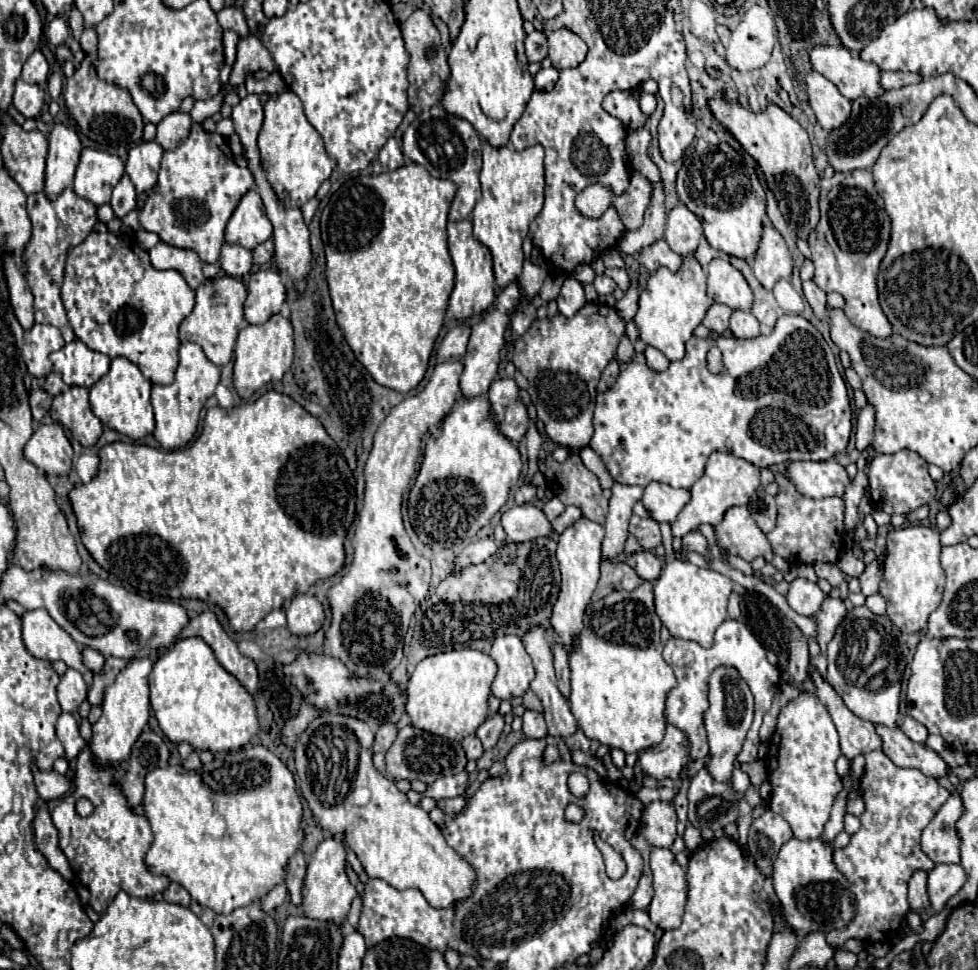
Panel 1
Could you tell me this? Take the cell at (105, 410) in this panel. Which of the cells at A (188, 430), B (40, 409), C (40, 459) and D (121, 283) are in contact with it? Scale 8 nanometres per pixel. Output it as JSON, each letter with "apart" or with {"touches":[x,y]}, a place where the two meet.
{"A":{"touches":[152,408]},"B":"apart","C":"apart","D":{"touches":[136,366]}}

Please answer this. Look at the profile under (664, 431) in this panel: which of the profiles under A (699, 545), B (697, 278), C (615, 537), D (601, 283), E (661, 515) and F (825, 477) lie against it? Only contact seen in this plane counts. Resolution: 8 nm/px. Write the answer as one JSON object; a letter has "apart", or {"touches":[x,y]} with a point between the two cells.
{"A":"apart","B":{"touches":[685,351]},"C":{"touches":[629,484]},"D":"apart","E":{"touches":[667,484]},"F":{"touches":[808,460]}}

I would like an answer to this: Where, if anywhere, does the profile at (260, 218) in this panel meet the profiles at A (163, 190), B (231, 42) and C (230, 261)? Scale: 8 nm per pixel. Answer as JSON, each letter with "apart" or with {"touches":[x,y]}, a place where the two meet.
{"A":{"touches":[232,212]},"B":"apart","C":{"touches":[238,244]}}

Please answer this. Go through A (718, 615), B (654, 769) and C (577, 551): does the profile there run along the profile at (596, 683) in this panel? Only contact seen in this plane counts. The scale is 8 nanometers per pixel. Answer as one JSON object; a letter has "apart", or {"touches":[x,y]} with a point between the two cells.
{"A":{"touches":[654,605]},"B":{"touches":[658,743]},"C":{"touches":[582,627]}}

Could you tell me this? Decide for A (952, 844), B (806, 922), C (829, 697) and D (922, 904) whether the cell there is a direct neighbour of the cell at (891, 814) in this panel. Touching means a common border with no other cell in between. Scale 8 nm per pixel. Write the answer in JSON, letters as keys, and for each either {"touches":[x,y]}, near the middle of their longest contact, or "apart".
{"A":{"touches":[924,829]},"B":{"touches":[850,890]},"C":{"touches":[873,750]},"D":{"touches":[907,885]}}

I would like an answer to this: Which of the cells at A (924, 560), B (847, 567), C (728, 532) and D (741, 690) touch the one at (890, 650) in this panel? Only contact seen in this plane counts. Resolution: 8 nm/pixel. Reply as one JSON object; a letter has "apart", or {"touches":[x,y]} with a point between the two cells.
{"A":{"touches":[894,625]},"B":"apart","C":"apart","D":"apart"}

